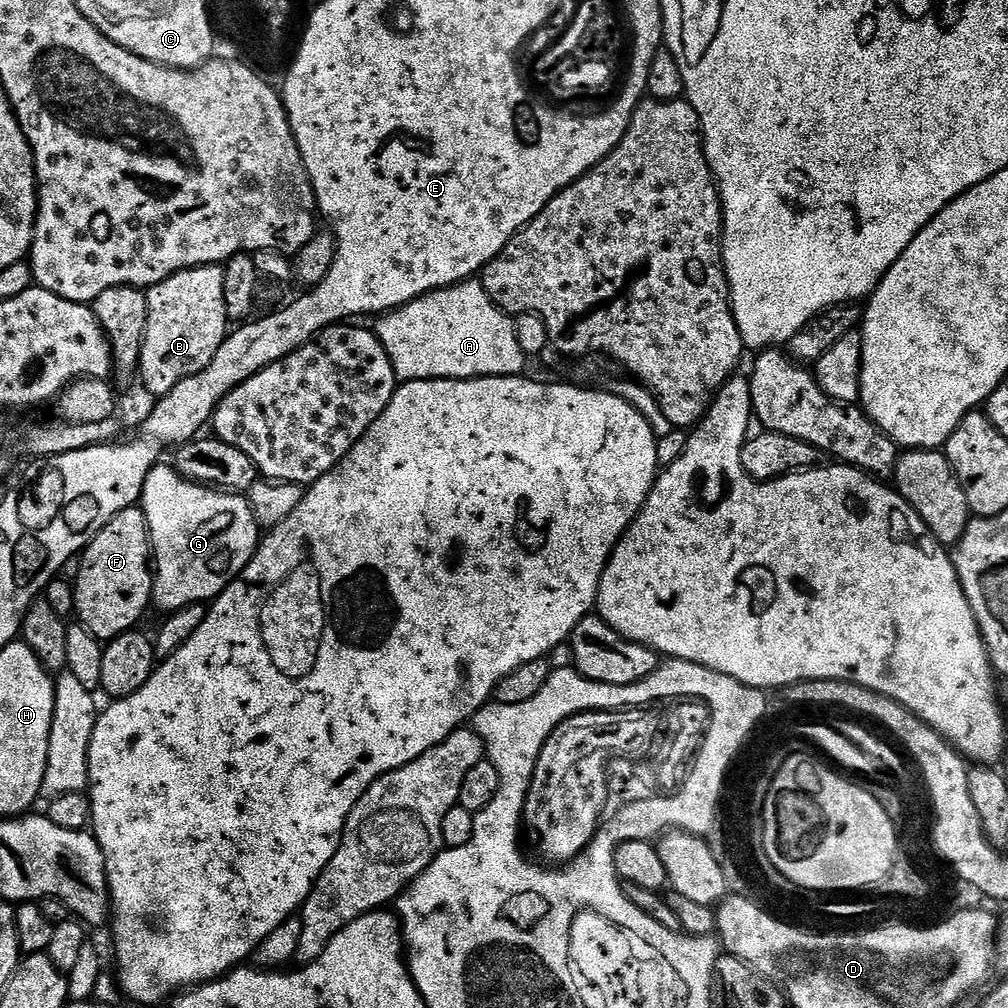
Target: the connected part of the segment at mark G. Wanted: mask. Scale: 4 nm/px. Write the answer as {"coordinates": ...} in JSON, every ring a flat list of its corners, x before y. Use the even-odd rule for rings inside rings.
{"coordinates":[[161,462,150,470,148,481,144,487,142,507,146,514,146,518,148,519,148,534,152,537,152,551,154,553,152,599,155,607,160,607,161,610,164,611,164,614,171,614,178,612,180,609,186,608,191,604,204,604,205,602,215,601,220,593,225,592,228,585,231,584,232,581,244,571,245,566,252,561,252,556,256,553,256,549,262,539,262,529,260,525,256,523,252,508,248,505,248,501,243,495,209,488,205,485,197,484,195,480,187,480,187,478,176,471,175,467,168,465,167,468,166,464,167,463]]}

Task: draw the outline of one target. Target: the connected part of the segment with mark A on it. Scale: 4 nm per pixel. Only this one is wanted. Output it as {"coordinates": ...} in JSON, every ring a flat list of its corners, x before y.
{"coordinates":[[479,279,464,280,461,284,452,284,449,288,439,288,433,292,428,292,417,300,411,300,408,304,403,304,400,308,393,308,391,312,383,313,375,321,374,331,376,337,382,342,386,354,396,371,397,381,407,382,410,380,477,380,483,376,519,376,525,370,524,363,526,357,522,346,518,346,518,334,514,334,514,319,509,313,503,312,496,303,486,294,483,283]]}

